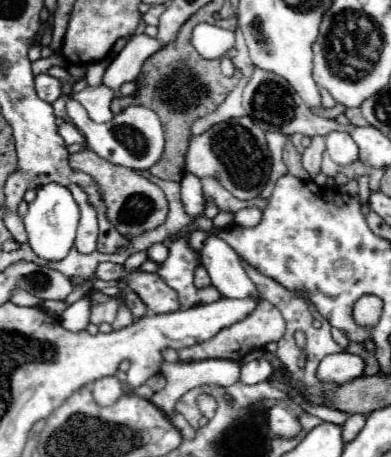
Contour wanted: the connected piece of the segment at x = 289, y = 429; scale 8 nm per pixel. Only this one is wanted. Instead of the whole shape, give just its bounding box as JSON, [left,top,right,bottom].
[267,404,301,438]

